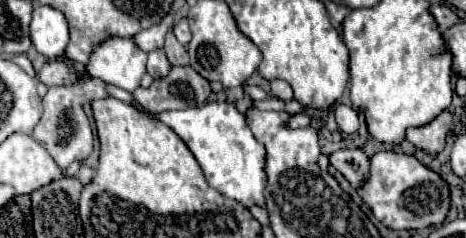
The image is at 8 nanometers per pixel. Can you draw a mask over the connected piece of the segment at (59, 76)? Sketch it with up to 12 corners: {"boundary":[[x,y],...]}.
{"boundary":[[46,61],[38,73],[44,85],[74,83],[80,77],[66,63]]}

